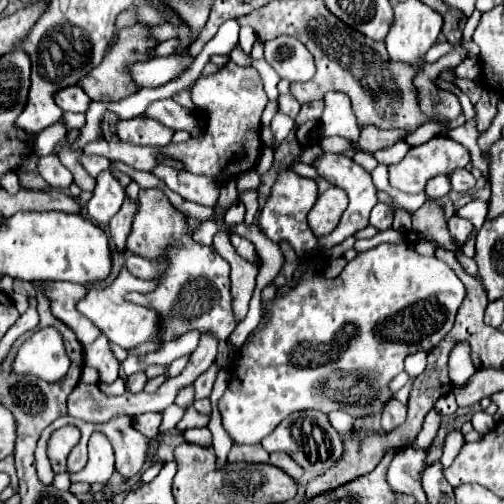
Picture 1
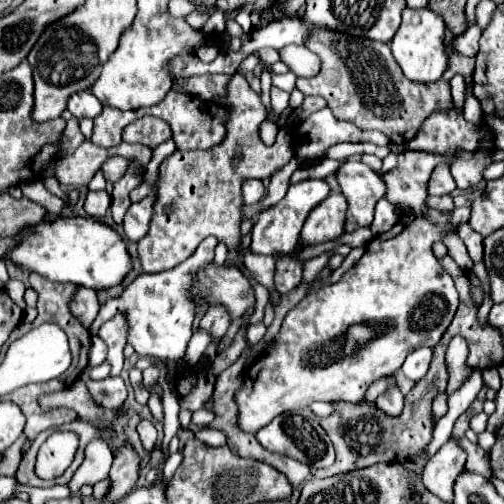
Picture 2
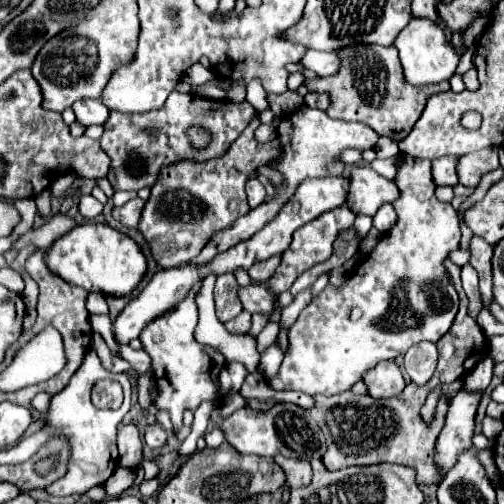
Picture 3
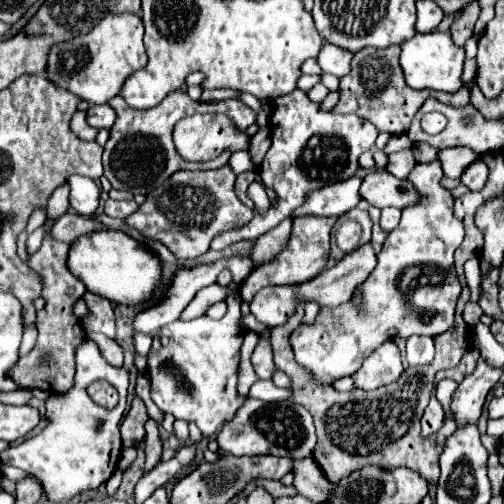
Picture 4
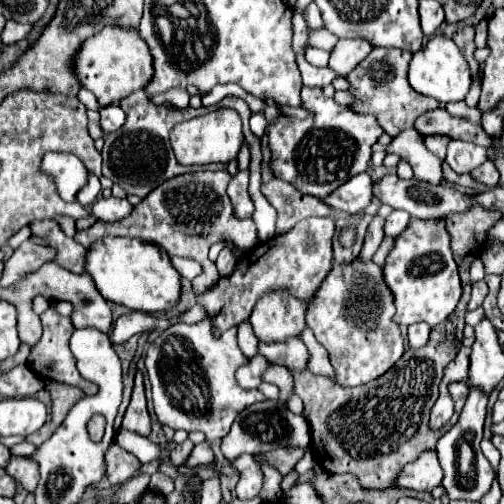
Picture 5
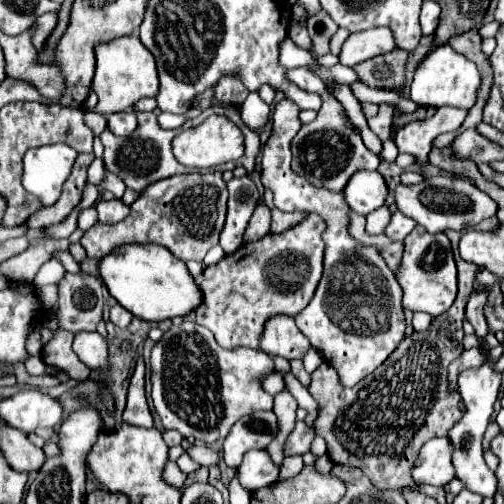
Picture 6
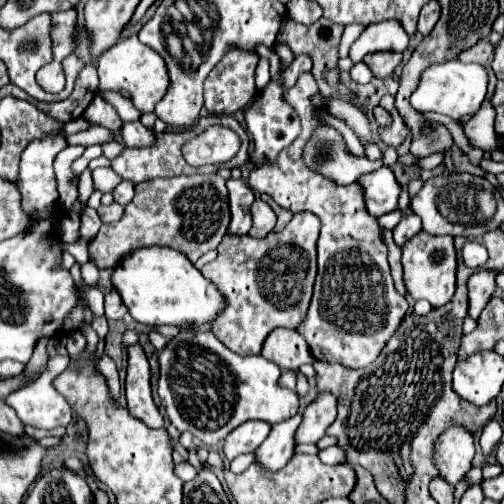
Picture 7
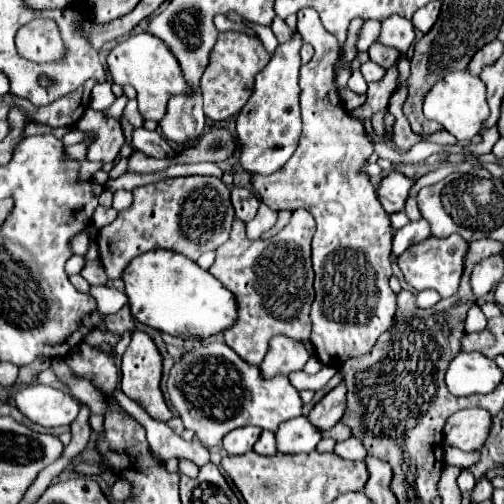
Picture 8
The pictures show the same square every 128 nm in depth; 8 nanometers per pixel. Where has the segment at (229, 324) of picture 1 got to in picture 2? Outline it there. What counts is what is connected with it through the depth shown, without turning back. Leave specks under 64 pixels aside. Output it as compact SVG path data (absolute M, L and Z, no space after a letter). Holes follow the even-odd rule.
M146 196L140 202L130 204L122 222L128 240L140 242L148 234L148 224L152 220L152 204L154 204L154 196ZM208 264L208 268L200 272L200 302L204 302L204 298L210 304L216 304L216 300L220 300L220 304L228 304L232 320L244 316L244 312L256 302L252 284L238 268L214 264Z

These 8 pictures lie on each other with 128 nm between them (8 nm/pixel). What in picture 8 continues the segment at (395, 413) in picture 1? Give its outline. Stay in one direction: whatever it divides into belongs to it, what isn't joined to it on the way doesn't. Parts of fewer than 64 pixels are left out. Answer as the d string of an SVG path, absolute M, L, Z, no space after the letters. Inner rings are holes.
M302 8L298 12L298 30L302 32L304 36L304 42L312 44L314 46L314 56L308 64L302 64L300 68L300 88L302 88L302 94L300 94L300 108L302 108L302 136L300 136L300 144L296 148L296 152L292 154L292 158L284 164L284 168L280 168L278 172L270 174L270 176L252 176L252 184L256 188L256 192L260 194L260 198L264 200L266 206L270 206L272 210L280 212L280 210L298 210L298 208L304 208L308 210L314 220L316 220L316 234L314 234L314 240L312 240L312 266L314 266L314 274L316 274L316 280L314 280L314 290L316 290L316 300L312 304L312 344L314 344L314 350L316 350L316 356L322 364L326 366L338 366L340 362L352 358L352 356L364 356L364 352L372 350L378 336L384 332L384 328L388 328L388 324L392 324L392 316L396 312L396 294L390 290L388 286L388 278L392 276L392 268L390 268L390 252L392 252L392 228L390 228L390 220L388 220L388 214L384 212L382 204L378 202L376 198L376 192L374 192L374 186L368 178L368 174L362 172L362 166L368 162L368 158L372 156L374 152L374 146L372 142L368 140L368 136L364 134L364 124L350 118L348 112L344 110L344 104L336 92L336 86L334 86L334 62L338 60L338 40L324 30L324 26L320 24L320 18L318 18L318 12L314 8Z

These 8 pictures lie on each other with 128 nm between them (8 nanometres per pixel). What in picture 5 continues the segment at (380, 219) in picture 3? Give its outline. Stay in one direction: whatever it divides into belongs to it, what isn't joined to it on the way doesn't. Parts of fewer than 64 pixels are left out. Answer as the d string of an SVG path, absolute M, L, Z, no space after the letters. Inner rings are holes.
M394 210L388 218L386 218L386 226L384 226L384 234L390 236L390 238L396 238L404 232L404 228L408 226L410 222L410 216L408 212L402 212L402 210Z

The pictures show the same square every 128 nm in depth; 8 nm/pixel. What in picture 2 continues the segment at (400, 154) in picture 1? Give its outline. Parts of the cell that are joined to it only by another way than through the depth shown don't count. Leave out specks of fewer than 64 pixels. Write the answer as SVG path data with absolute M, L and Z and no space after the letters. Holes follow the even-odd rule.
M344 142L344 144L336 144L332 146L328 152L326 152L326 158L336 158L336 160L346 160L346 158L354 158L356 156L362 156L362 154L374 154L378 158L386 158L390 152L404 152L402 146L386 146L386 148L380 148L376 144L354 144L354 142Z

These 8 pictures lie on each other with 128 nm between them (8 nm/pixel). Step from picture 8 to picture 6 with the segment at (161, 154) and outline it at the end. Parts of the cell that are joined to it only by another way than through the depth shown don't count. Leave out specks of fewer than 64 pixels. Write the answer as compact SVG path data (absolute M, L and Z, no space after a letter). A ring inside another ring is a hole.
M116 112L112 116L108 116L108 128L116 134L116 136L130 136L136 130L136 114L134 112Z

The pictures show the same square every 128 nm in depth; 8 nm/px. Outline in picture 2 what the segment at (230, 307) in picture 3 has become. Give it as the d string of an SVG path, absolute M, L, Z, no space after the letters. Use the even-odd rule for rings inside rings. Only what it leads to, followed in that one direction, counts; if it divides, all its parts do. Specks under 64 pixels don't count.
M212 304L208 308L208 312L204 314L200 326L206 328L212 336L222 336L222 334L226 334L226 330L230 326L230 314L228 314L228 310L224 306Z

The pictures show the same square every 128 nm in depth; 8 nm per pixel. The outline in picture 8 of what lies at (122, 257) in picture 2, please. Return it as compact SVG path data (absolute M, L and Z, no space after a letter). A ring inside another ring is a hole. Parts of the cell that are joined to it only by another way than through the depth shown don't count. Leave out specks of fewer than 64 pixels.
M152 250L132 260L122 276L132 316L160 332L184 338L208 338L232 328L238 320L236 296L208 270L172 250Z

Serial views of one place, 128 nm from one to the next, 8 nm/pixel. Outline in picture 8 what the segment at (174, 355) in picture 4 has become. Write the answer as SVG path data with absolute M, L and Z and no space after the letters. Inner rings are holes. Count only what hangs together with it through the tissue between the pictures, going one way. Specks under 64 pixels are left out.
M214 340L204 342L194 354L188 354L174 364L166 392L174 412L206 448L220 444L234 428L258 426L262 430L276 432L282 422L302 416L300 394L286 376L260 380L258 366L244 362L230 346Z

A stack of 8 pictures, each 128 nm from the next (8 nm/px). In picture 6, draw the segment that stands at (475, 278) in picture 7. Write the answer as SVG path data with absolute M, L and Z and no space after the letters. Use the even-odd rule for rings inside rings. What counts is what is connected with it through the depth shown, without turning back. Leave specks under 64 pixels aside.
M486 288L480 290L480 292L472 290L472 296L470 296L468 304L466 304L466 318L468 318L468 322L474 326L476 336L480 336L480 338L488 334L488 324L486 324L486 320L484 320L484 312L482 312L486 300L488 300Z

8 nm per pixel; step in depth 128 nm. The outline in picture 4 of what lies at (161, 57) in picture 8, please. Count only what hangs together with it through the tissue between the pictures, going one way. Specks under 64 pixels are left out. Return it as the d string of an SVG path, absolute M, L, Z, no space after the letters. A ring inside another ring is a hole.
M108 14L100 24L96 24L96 28L92 28L92 32L52 48L46 76L56 82L56 86L78 94L90 104L106 104L110 98L120 94L128 76L148 64L142 36L144 26L138 14Z

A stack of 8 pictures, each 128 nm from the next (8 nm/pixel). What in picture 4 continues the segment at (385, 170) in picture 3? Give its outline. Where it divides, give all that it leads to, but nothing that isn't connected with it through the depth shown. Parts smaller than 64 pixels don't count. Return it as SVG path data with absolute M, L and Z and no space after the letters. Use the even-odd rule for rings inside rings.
M402 150L402 152L396 152L396 154L388 156L386 170L390 174L396 174L398 178L406 178L410 174L410 170L414 168L414 164L416 164L416 160L414 160L412 150Z

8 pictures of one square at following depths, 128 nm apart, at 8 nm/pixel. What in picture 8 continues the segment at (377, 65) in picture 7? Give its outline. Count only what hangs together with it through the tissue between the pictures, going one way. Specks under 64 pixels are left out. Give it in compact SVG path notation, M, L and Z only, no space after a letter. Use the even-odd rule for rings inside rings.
M372 44L372 48L368 50L370 54L370 60L384 66L384 68L390 68L396 60L398 60L398 50L396 48L390 48L390 46L384 46L384 44Z

